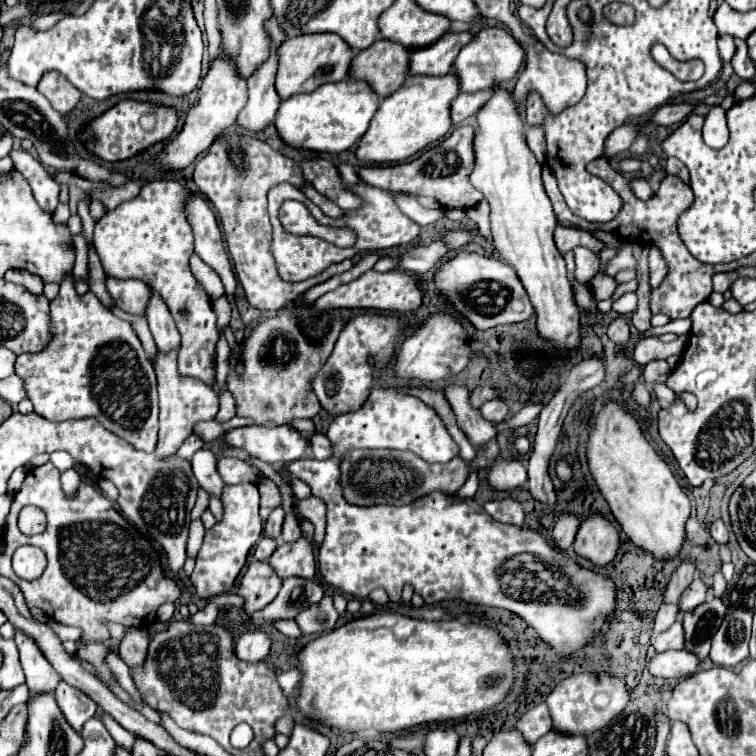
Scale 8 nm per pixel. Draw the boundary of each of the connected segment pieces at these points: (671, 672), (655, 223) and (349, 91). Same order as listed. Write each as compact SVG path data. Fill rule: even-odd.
M668 650L654 654L648 662L648 672L654 678L682 678L696 670L698 658L686 650Z
M599 158L588 164L588 172L606 180L624 200L624 206L620 210L620 214L612 220L612 222L606 222L602 226L596 226L596 224L590 224L586 220L580 220L576 218L572 212L570 212L562 194L558 192L557 180L554 174L550 172L549 166L542 166L542 181L544 188L546 188L546 194L550 198L556 220L560 226L564 228L578 228L578 230L588 230L588 232L594 232L594 230L604 230L604 232L612 232L616 236L620 236L622 240L626 242L646 242L650 246L656 246L662 254L662 258L666 260L666 266L668 266L668 274L664 278L664 282L652 290L652 300L650 300L650 308L652 308L652 314L668 314L672 318L690 318L692 314L692 308L696 308L696 304L700 302L706 302L710 292L712 292L712 276L716 272L732 272L740 266L712 266L712 264L704 264L700 260L696 260L688 248L684 246L684 242L680 240L680 234L678 234L678 216L682 212L686 212L692 202L694 202L694 194L690 190L690 186L686 186L680 178L676 176L666 176L664 182L660 184L660 190L654 194L649 200L642 201L636 198L629 191L629 181L620 172L616 172L608 160L605 158Z
M346 78L342 82L322 84L316 92L296 94L284 100L276 112L274 126L280 140L292 148L318 154L340 154L364 136L378 110L378 102L380 98L372 92L372 88L368 88L366 82Z

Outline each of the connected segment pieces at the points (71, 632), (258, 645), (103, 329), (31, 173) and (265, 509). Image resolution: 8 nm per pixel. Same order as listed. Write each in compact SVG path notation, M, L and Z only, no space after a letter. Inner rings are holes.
M54 624L54 630L56 630L56 634L58 634L62 640L74 640L74 642L78 642L78 640L80 640L80 636L82 636L80 628L72 628L72 626Z
M244 632L236 642L236 656L244 662L260 662L270 654L272 640L266 632Z
M68 274L60 284L60 294L50 302L50 332L52 338L44 350L16 360L16 374L26 382L36 414L56 422L96 418L136 450L154 452L158 442L156 374L132 326L116 318L96 294L88 292L78 298L72 274Z
M12 150L10 158L14 162L14 168L18 172L22 172L22 176L28 180L28 184L32 186L34 198L36 202L48 210L54 212L56 204L58 204L58 194L60 194L60 186L56 184L56 180L52 180L52 174L48 172L48 168L44 164L40 164L36 158L32 158L26 150Z
M260 478L258 480L258 490L260 490L260 518L266 520L268 514L272 512L272 508L276 508L278 504L282 504L280 490L268 478Z

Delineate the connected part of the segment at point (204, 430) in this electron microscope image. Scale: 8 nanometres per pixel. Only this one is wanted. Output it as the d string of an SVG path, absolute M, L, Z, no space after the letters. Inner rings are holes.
M210 420L210 422L200 422L200 424L196 424L194 432L200 434L200 436L204 438L204 442L212 442L212 440L216 440L218 436L222 436L222 434L226 432L226 428L224 428L220 422Z

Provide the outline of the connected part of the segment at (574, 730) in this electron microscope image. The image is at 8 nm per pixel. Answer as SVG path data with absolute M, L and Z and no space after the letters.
M576 674L566 680L562 680L546 698L546 706L550 710L552 728L562 734L580 734L588 736L604 724L608 724L612 718L616 718L624 706L630 700L630 692L624 684L624 680L614 678L610 674Z

